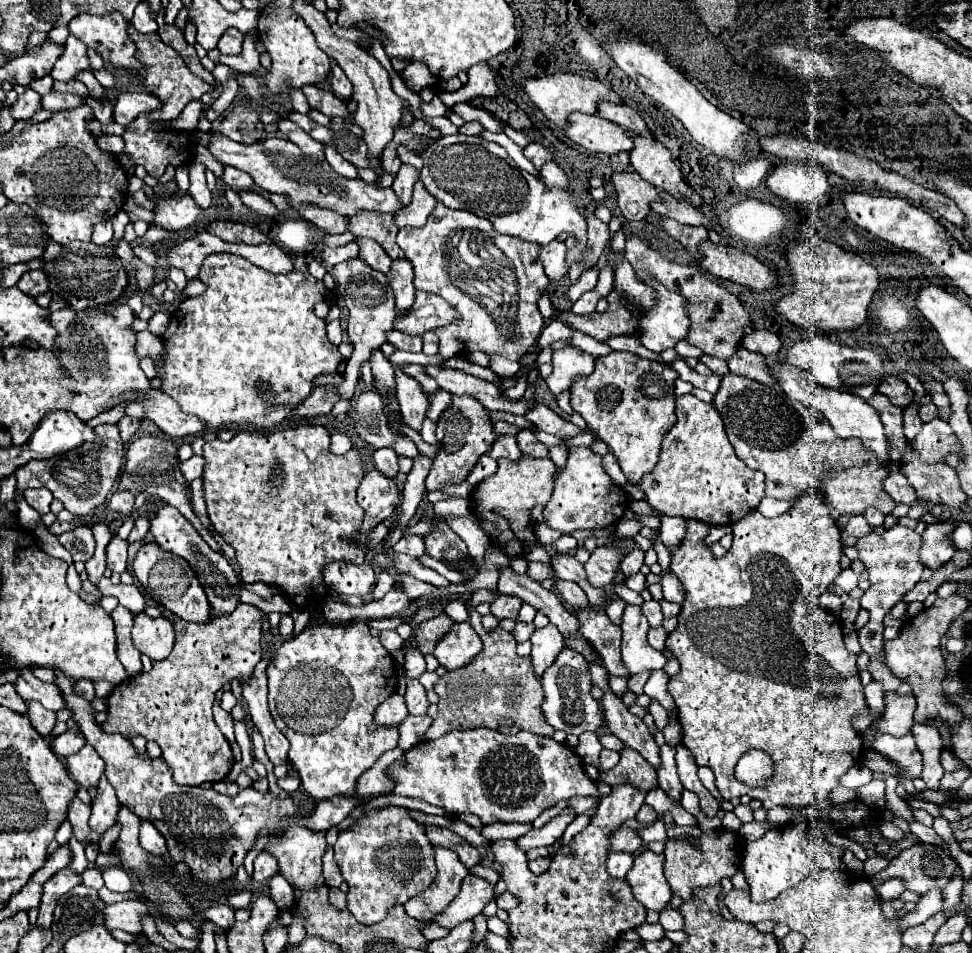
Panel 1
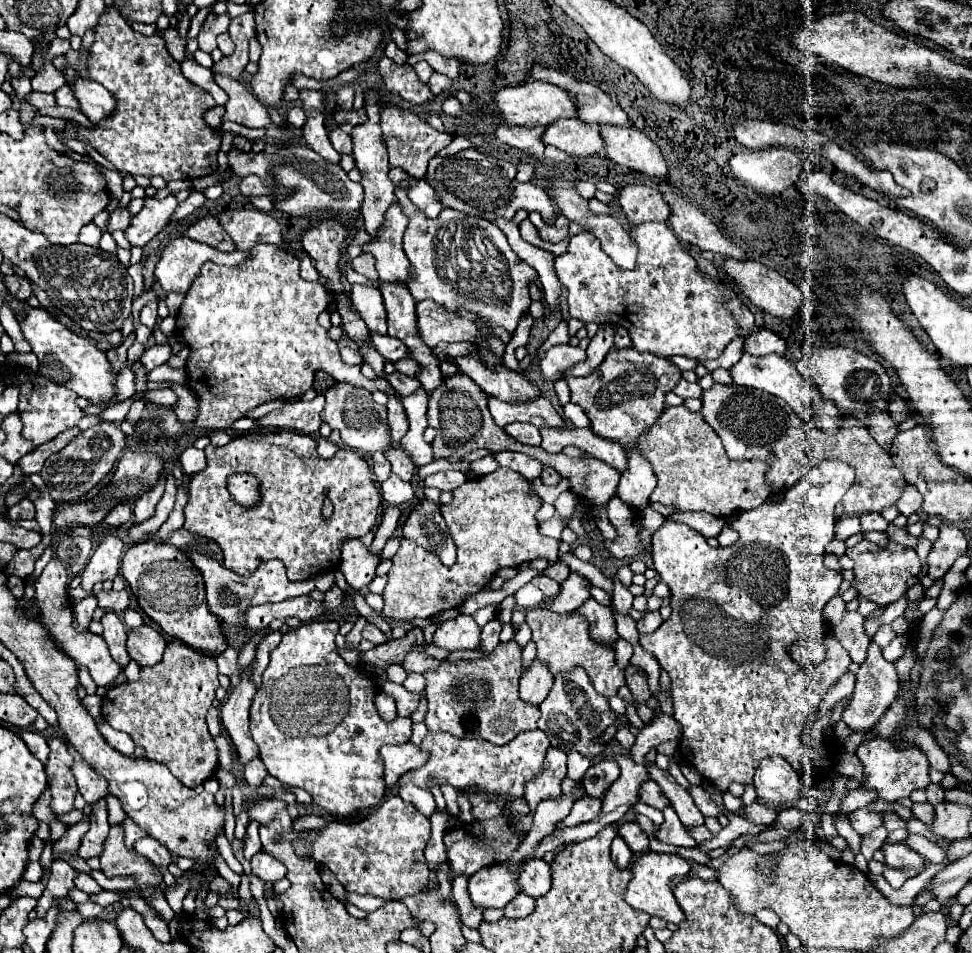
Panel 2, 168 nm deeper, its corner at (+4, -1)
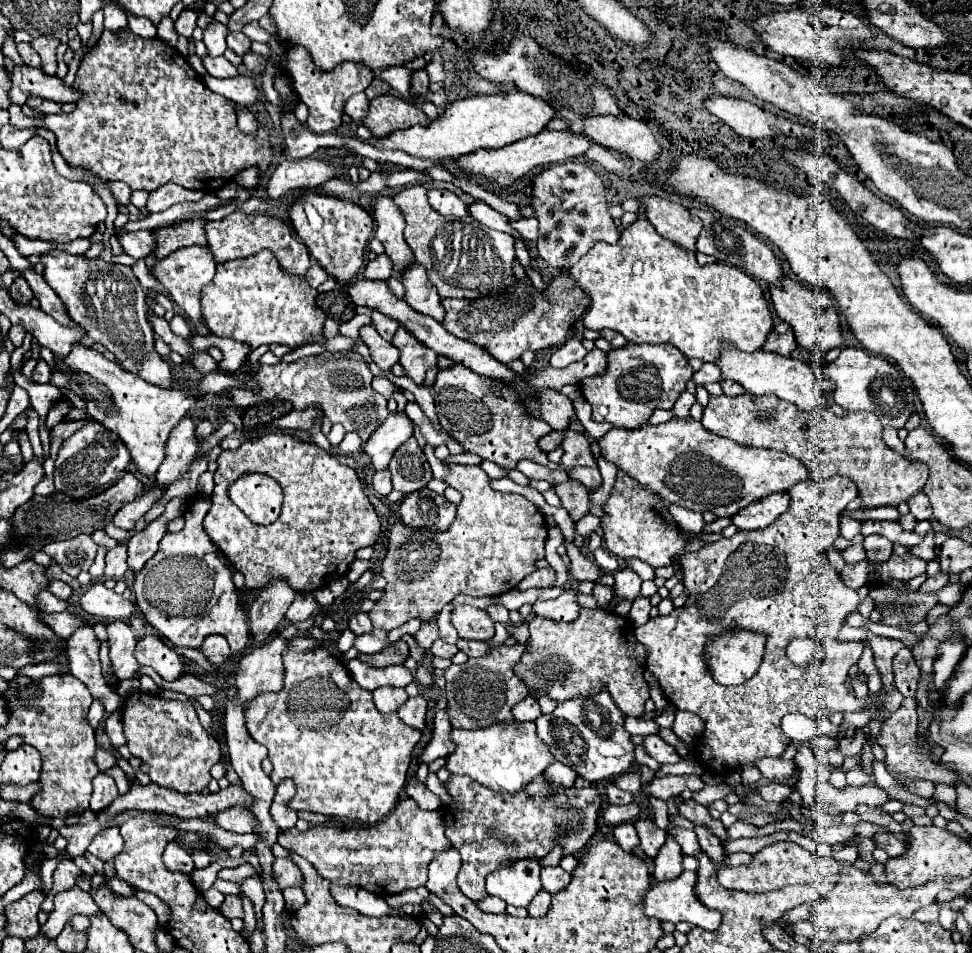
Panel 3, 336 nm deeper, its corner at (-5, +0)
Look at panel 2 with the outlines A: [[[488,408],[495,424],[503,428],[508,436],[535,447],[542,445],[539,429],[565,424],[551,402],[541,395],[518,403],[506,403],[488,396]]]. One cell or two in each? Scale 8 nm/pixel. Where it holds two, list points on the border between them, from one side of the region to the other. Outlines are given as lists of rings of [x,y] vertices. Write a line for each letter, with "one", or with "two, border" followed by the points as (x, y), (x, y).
A: two, border (502, 427), (511, 422), (530, 422), (538, 429)

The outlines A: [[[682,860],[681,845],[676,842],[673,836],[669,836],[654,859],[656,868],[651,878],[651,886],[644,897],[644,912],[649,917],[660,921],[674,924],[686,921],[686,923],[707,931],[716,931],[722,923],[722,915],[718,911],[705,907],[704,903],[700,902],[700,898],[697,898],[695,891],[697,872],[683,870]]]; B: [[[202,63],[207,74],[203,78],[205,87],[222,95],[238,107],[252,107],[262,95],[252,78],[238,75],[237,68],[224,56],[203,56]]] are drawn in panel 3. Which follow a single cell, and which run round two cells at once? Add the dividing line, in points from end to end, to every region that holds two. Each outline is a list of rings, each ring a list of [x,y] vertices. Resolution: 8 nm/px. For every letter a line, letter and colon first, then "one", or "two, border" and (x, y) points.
A: two, border (683, 870), (675, 878), (661, 881), (652, 878)
B: two, border (207, 74), (218, 78), (238, 75)

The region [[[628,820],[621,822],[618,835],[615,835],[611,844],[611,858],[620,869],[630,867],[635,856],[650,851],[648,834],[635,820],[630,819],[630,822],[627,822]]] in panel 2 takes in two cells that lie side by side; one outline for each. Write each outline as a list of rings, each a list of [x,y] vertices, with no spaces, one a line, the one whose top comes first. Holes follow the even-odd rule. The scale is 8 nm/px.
[[[630,819],[630,822],[627,822],[628,820],[623,820],[619,825],[618,836],[625,841],[635,856],[650,851],[648,834],[640,828],[635,820]]]
[[[615,835],[615,838],[611,844],[611,858],[617,868],[625,869],[632,865],[633,858],[635,858],[634,852],[625,844],[625,841],[620,836]]]

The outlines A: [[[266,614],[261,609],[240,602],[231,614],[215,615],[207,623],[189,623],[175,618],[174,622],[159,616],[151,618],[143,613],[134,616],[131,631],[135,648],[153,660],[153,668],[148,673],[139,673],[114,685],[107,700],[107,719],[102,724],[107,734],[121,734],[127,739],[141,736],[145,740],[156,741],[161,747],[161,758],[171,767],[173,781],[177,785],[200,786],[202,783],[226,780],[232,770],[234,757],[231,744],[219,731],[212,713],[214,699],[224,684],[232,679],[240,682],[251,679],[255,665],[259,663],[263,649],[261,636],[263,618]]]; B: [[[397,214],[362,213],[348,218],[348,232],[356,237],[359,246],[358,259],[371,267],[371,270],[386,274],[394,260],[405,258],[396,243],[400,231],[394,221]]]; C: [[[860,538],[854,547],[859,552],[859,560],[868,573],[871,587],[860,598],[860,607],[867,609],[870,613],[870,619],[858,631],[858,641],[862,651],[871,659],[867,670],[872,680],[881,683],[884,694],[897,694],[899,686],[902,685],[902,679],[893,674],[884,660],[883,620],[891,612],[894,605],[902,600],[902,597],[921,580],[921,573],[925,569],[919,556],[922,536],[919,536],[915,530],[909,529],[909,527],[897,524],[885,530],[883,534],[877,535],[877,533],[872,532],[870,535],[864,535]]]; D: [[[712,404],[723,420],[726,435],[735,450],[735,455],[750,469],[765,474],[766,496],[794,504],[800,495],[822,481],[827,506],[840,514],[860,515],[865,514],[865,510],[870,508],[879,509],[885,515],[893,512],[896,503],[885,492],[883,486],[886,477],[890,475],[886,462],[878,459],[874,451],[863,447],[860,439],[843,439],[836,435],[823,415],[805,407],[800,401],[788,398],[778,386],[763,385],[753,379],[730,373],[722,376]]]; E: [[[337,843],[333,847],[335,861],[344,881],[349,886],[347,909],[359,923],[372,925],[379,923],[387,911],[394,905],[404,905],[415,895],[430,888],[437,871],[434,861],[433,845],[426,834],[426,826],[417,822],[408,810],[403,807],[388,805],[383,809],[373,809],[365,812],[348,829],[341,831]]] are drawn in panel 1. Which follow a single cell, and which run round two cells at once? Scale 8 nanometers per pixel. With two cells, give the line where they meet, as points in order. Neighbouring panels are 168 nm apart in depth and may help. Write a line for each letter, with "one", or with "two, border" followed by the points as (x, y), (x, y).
A: two, border (173, 622), (174, 640), (171, 650), (164, 658), (153, 662)
B: two, border (356, 238), (364, 237), (374, 240), (392, 261)
C: one
D: one
E: one

